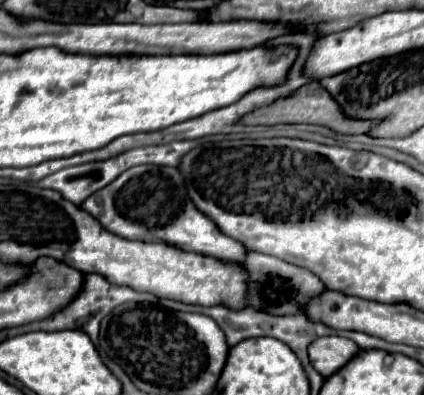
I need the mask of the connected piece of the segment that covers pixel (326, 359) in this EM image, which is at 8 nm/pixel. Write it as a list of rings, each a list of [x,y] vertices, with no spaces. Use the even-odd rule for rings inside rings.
[[[322,336],[308,346],[308,358],[310,358],[312,366],[324,378],[328,378],[336,370],[340,370],[340,366],[344,366],[358,350],[360,348],[348,338]]]

